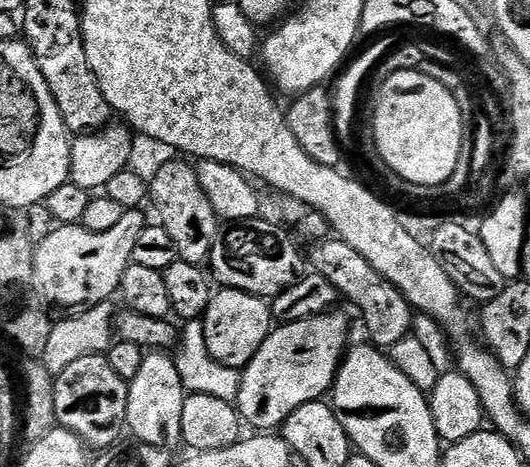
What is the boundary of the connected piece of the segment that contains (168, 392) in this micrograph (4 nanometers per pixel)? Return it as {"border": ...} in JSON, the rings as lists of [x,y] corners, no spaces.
{"border":[[[167,351],[144,352],[143,362],[128,384],[129,407],[126,428],[138,444],[174,450],[182,444],[181,416],[187,390],[181,383],[174,356]]]}

